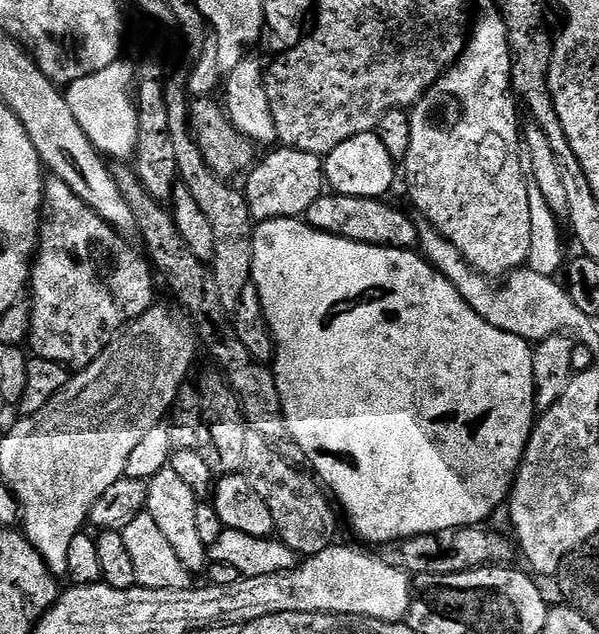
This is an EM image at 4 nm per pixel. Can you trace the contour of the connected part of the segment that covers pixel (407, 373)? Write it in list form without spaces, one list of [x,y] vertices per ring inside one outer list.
[[[282,217],[281,219],[273,219],[272,221],[258,222],[258,224],[254,226],[253,232],[255,238],[253,239],[253,267],[251,268],[251,279],[261,295],[263,314],[265,315],[267,326],[270,327],[271,336],[276,344],[275,352],[273,354],[273,372],[275,374],[279,398],[283,404],[283,417],[287,421],[288,434],[293,438],[293,441],[295,437],[296,447],[307,456],[308,463],[312,465],[310,468],[317,474],[318,480],[330,490],[334,500],[338,502],[341,509],[341,504],[343,504],[343,509],[347,512],[347,517],[351,520],[352,527],[359,532],[360,539],[368,541],[371,545],[376,545],[376,547],[382,547],[390,545],[393,541],[405,539],[406,537],[429,535],[430,533],[449,531],[450,529],[465,529],[468,527],[482,526],[484,522],[486,522],[483,520],[485,520],[486,517],[493,516],[495,508],[497,508],[502,501],[504,504],[504,502],[508,500],[511,487],[515,483],[515,475],[519,472],[519,464],[525,459],[531,432],[535,429],[537,410],[535,408],[533,355],[531,354],[533,348],[532,342],[521,339],[517,335],[509,335],[509,331],[501,331],[497,327],[493,327],[493,323],[481,319],[481,315],[477,315],[477,311],[473,311],[473,307],[469,307],[469,303],[465,303],[465,299],[457,291],[457,287],[453,287],[453,283],[443,281],[442,283],[438,283],[439,285],[431,285],[427,289],[427,294],[423,297],[423,277],[434,278],[436,276],[436,271],[434,265],[418,252],[409,249],[386,249],[383,245],[362,245],[361,243],[350,241],[344,237],[334,237],[328,233],[322,233],[321,231],[312,229],[310,225],[294,217]]]

